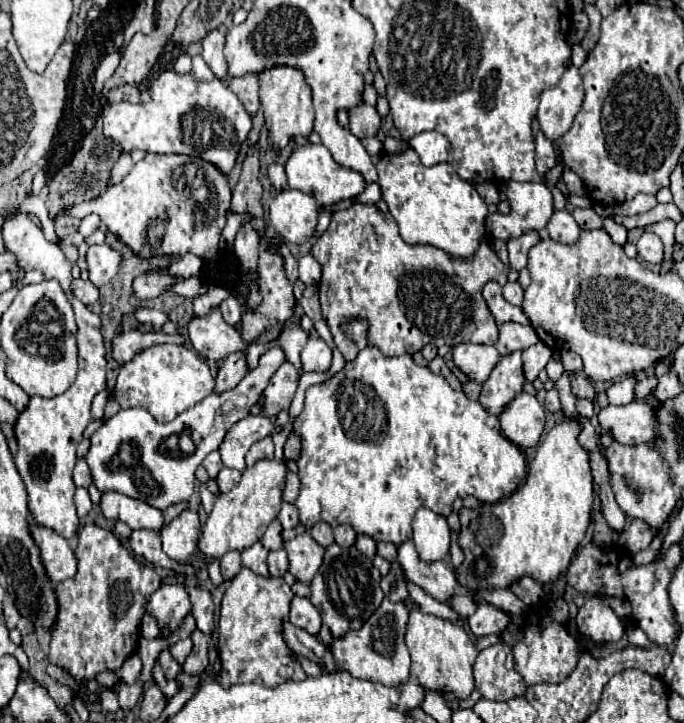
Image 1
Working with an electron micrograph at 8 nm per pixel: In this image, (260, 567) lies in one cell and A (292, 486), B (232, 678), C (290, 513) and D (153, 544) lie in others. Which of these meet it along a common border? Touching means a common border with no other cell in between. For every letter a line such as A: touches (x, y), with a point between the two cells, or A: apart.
A: apart
B: touches (255, 572)
C: apart
D: apart

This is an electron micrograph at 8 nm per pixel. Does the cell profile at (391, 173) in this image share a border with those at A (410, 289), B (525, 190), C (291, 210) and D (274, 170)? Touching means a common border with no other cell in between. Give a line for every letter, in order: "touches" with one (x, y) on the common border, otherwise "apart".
A: touches (431, 244)
B: touches (485, 225)
C: apart
D: apart

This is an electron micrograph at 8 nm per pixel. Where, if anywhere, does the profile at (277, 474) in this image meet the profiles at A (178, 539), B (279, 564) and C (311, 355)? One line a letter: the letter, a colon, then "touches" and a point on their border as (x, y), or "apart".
A: touches (198, 538)
B: apart
C: apart

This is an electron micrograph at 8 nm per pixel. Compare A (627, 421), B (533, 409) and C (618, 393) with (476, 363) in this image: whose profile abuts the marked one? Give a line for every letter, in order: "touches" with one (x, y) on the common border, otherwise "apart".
A: apart
B: apart
C: apart

